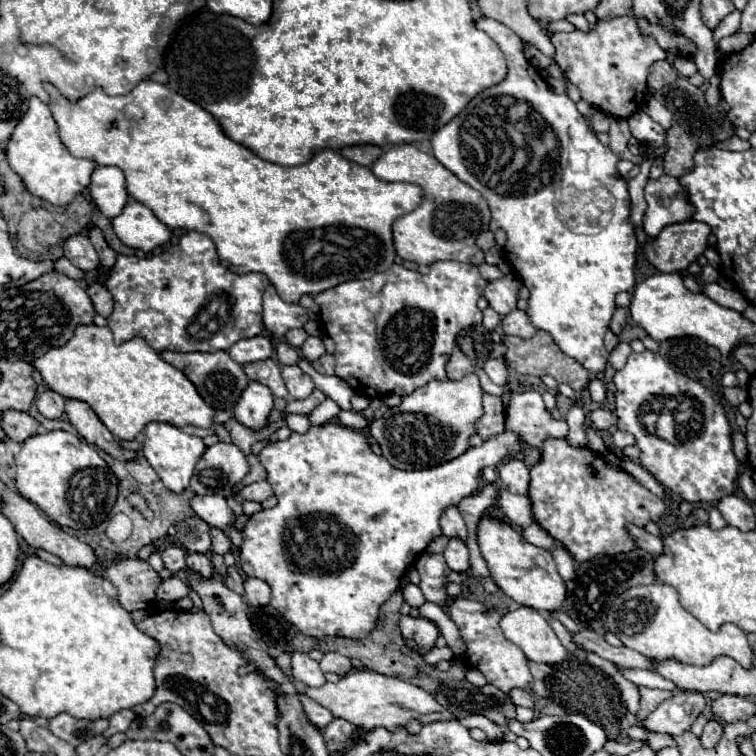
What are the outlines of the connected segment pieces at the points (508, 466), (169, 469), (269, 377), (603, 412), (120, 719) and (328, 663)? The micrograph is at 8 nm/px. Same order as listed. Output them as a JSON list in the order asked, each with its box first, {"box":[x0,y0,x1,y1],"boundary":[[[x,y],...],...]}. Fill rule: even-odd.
[{"box":[498,457,530,495],"boundary":[[[510,457],[504,463],[500,463],[498,475],[500,475],[500,487],[504,487],[504,489],[508,489],[510,493],[516,493],[516,495],[528,493],[530,475],[528,475],[528,467],[524,465],[522,459]]]},{"box":[142,421,206,493],"boundary":[[[158,421],[148,423],[144,429],[144,435],[146,435],[146,441],[144,441],[142,453],[148,459],[148,463],[152,465],[152,469],[158,473],[162,483],[174,493],[182,493],[184,489],[188,489],[194,467],[206,449],[202,439],[196,435],[188,435],[170,423],[158,423]]]},{"box":[244,359,288,399],"boundary":[[[264,359],[264,361],[246,363],[246,365],[244,365],[244,373],[246,373],[250,379],[268,385],[274,397],[282,397],[282,399],[288,397],[288,389],[286,389],[286,385],[284,385],[284,379],[282,379],[278,361],[274,361],[274,359]]]},{"box":[590,409,618,429],"boundary":[[[596,409],[596,411],[592,411],[592,415],[590,415],[590,423],[596,427],[596,429],[608,429],[610,425],[614,425],[618,419],[616,419],[616,415],[612,413],[612,411],[608,411],[608,409]]]},{"box":[104,709,136,738],"boundary":[[[123,709],[115,713],[109,718],[109,726],[104,733],[105,737],[109,738],[116,733],[126,732],[135,718],[136,715],[131,709]]]},{"box":[320,653,352,675],"boundary":[[[326,653],[324,659],[320,661],[320,667],[322,667],[322,671],[334,671],[338,675],[346,675],[352,671],[350,659],[340,653]]]}]

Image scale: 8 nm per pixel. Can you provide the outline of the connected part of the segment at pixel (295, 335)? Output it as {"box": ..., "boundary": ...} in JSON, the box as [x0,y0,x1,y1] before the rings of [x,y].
{"box":[286,329,308,349],"boundary":[[[290,329],[290,331],[286,333],[286,341],[288,341],[292,347],[296,347],[296,349],[300,349],[306,339],[308,339],[308,333],[306,333],[304,329]]]}

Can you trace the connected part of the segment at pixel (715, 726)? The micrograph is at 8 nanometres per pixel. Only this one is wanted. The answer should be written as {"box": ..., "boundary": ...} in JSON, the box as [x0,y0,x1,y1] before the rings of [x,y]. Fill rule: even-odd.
{"box":[700,719,722,747],"boundary":[[[710,719],[702,731],[702,737],[700,737],[702,745],[712,747],[712,745],[716,745],[716,741],[720,741],[720,737],[722,737],[722,723],[716,719]]]}

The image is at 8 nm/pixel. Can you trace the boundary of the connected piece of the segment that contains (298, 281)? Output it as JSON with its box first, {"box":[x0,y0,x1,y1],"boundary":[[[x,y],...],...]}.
{"box":[44,79,422,303],"boundary":[[[150,79],[140,81],[128,95],[110,97],[102,89],[94,89],[92,93],[80,97],[78,101],[64,99],[64,95],[60,95],[60,91],[56,87],[52,87],[50,83],[44,83],[44,89],[50,95],[50,103],[48,105],[52,109],[52,115],[54,115],[56,123],[58,123],[60,139],[64,141],[64,145],[68,147],[68,151],[74,157],[88,157],[88,159],[96,161],[98,165],[116,165],[116,167],[120,167],[124,171],[124,175],[126,175],[128,193],[136,201],[140,201],[142,205],[150,207],[154,211],[154,215],[164,225],[168,225],[170,229],[188,229],[188,231],[198,231],[198,233],[208,235],[214,241],[214,245],[216,245],[220,261],[228,269],[232,269],[234,273],[250,273],[250,271],[264,273],[270,279],[270,283],[278,289],[280,297],[286,303],[298,303],[298,299],[302,295],[316,295],[316,293],[332,289],[332,287],[336,287],[336,285],[340,285],[344,281],[370,279],[372,275],[390,269],[394,259],[396,259],[396,249],[394,249],[394,239],[392,239],[392,223],[398,217],[414,211],[422,203],[422,187],[420,185],[414,185],[414,183],[386,183],[386,181],[378,179],[372,173],[370,167],[362,167],[362,165],[342,157],[336,149],[324,149],[312,161],[308,161],[304,165],[296,165],[296,167],[282,167],[282,165],[264,161],[264,159],[256,157],[250,149],[246,149],[240,143],[234,143],[232,139],[228,139],[224,135],[224,131],[220,129],[220,125],[216,123],[216,119],[208,111],[200,109],[200,105],[180,97],[178,93],[170,91],[166,85],[150,81]]]}

